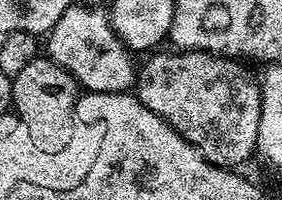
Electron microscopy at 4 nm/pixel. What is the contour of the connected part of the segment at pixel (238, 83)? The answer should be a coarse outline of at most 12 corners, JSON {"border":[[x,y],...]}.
{"border":[[156,51],[139,101],[218,168],[259,146],[258,75]]}

